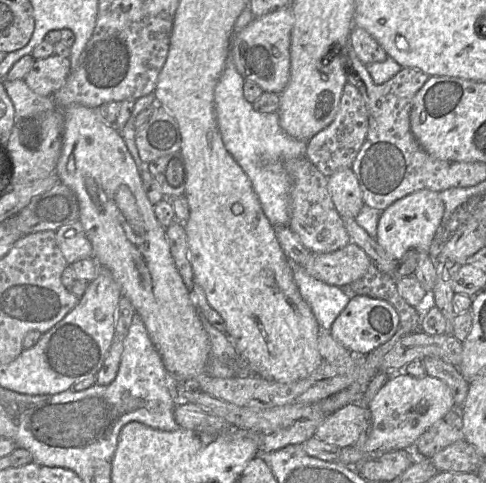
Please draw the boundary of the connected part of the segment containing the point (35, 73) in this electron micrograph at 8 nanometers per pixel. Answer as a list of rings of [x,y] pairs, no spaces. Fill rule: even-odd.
[[[53,54],[35,60],[24,81],[36,94],[51,96],[64,85],[70,72],[70,59]]]

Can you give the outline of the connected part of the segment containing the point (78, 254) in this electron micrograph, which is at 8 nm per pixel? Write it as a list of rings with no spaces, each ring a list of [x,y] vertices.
[[[79,220],[61,226],[55,233],[58,246],[68,265],[93,257],[91,242]]]

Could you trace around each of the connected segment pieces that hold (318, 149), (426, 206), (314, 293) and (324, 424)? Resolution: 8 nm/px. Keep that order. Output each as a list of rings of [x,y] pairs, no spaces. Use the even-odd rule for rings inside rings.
[[[346,83],[332,123],[314,135],[307,143],[305,157],[325,176],[349,168],[363,145],[368,130],[368,112],[360,91]]]
[[[424,189],[393,202],[380,213],[377,223],[375,240],[393,259],[399,261],[409,250],[418,253],[419,260],[412,276],[429,294],[432,293],[436,281],[435,260],[430,256],[430,246],[442,221],[443,213],[444,204],[439,193]]]
[[[291,263],[292,271],[293,271],[293,278],[294,281],[299,289],[299,292],[302,296],[302,298],[308,303],[308,305],[311,308],[311,311],[313,315],[315,316],[321,330],[323,331],[329,331],[331,329],[331,326],[334,322],[334,320],[338,317],[338,315],[342,312],[342,310],[346,307],[348,304],[350,297],[355,295],[350,295],[347,290],[344,288],[340,288],[338,286],[332,286],[328,285],[320,280],[317,280],[313,277],[311,277],[302,266],[299,264]]]
[[[355,402],[327,415],[319,424],[314,437],[342,449],[354,445],[369,425],[367,406]]]

